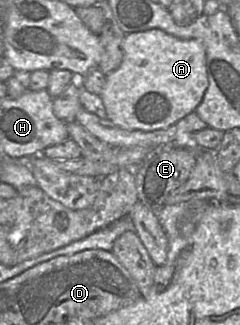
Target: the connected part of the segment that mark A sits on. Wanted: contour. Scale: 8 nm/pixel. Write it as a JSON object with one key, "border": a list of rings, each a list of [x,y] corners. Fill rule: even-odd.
{"border":[[[161,29],[126,34],[120,66],[106,76],[100,94],[107,118],[125,130],[168,128],[201,103],[208,88],[206,49],[199,39],[180,39]]]}

